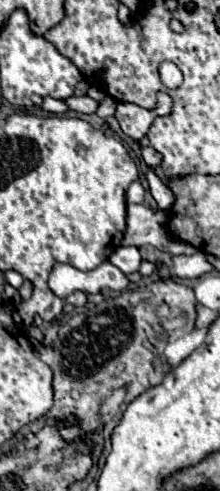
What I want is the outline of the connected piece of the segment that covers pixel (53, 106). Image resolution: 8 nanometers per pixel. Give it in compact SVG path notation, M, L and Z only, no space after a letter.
M48 96L48 98L44 98L44 102L42 102L42 110L60 114L60 112L66 112L68 106L64 104L64 100L56 100L56 98L50 98L50 96Z

